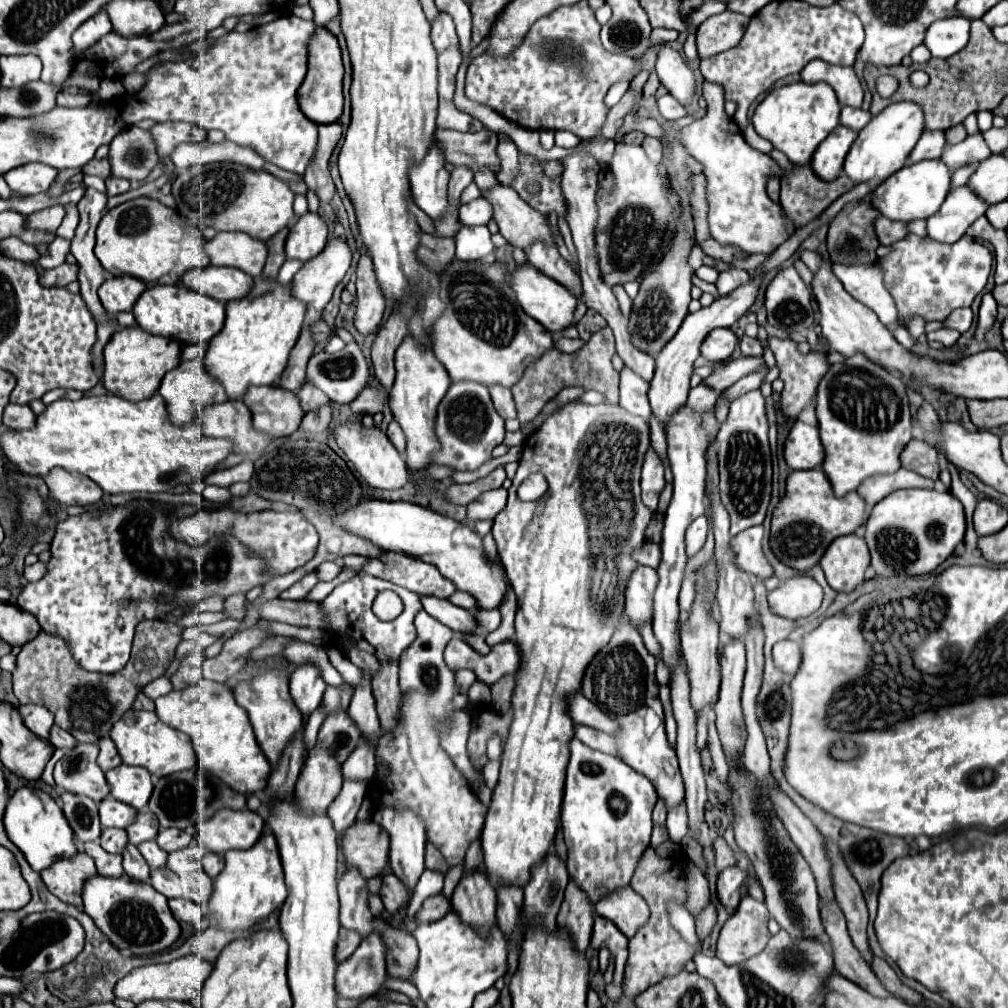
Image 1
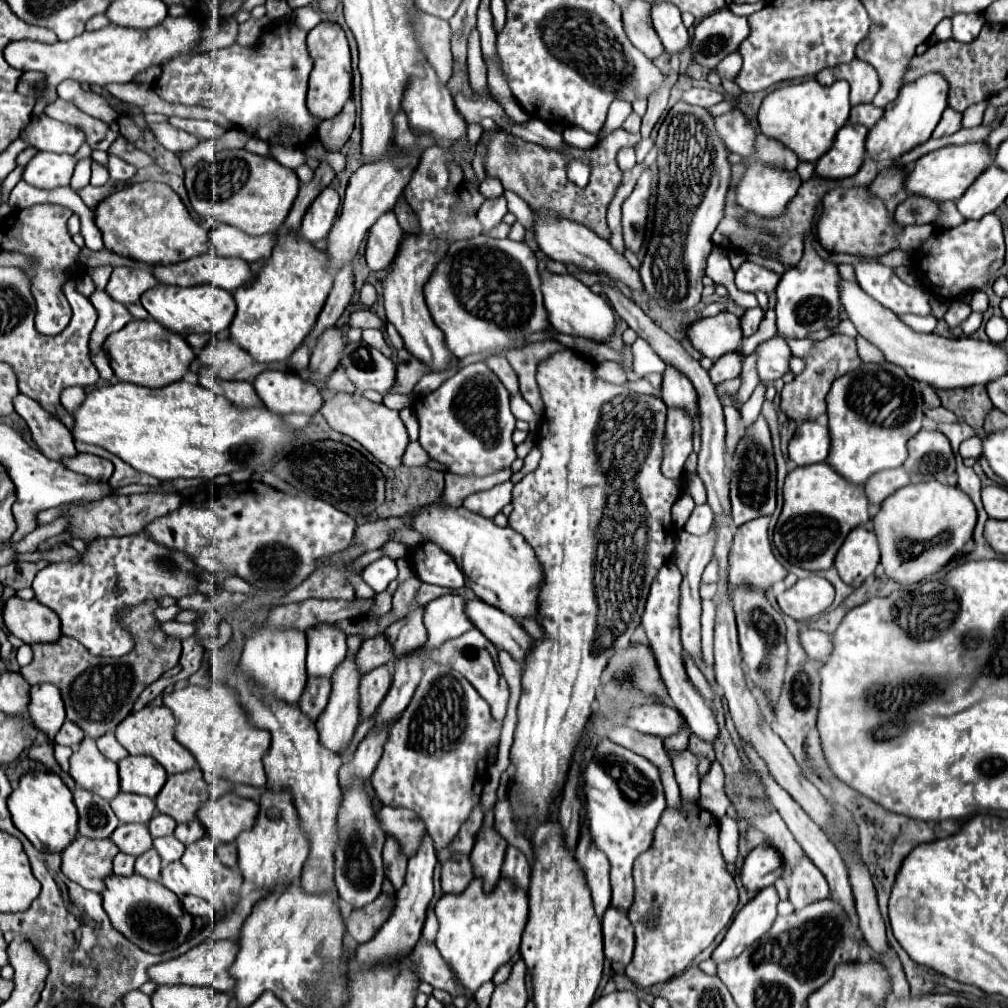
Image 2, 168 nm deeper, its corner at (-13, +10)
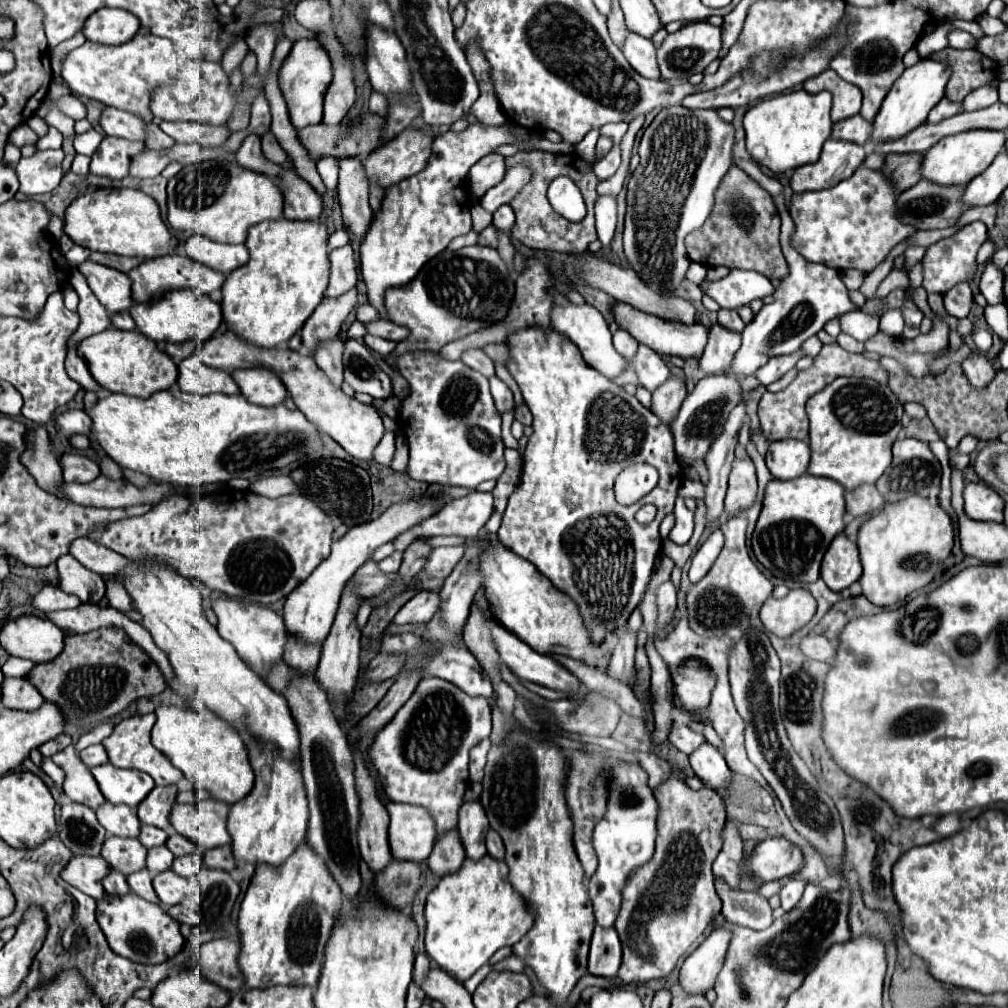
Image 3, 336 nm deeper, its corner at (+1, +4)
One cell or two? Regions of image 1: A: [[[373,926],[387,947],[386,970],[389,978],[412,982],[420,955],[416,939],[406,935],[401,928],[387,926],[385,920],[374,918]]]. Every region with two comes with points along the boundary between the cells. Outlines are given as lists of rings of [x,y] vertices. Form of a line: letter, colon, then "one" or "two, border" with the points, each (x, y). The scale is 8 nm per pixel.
A: one

